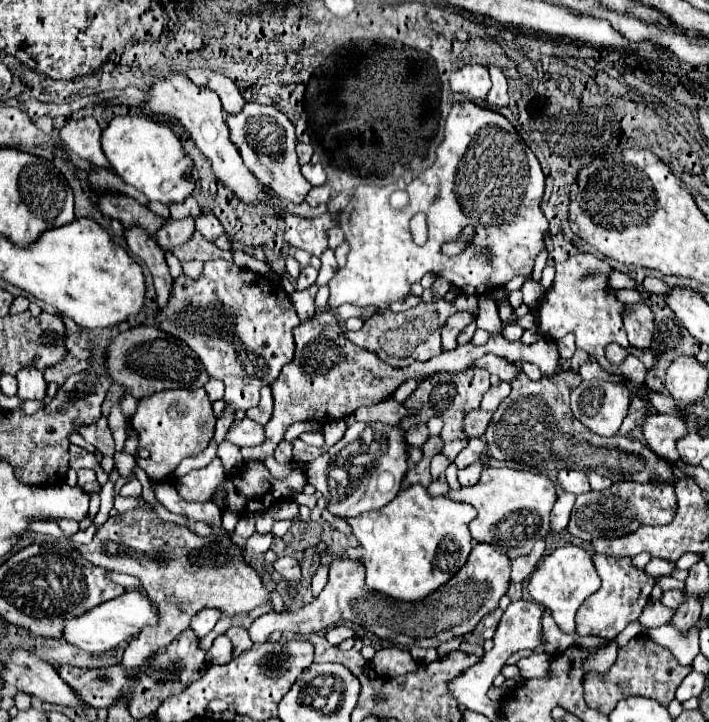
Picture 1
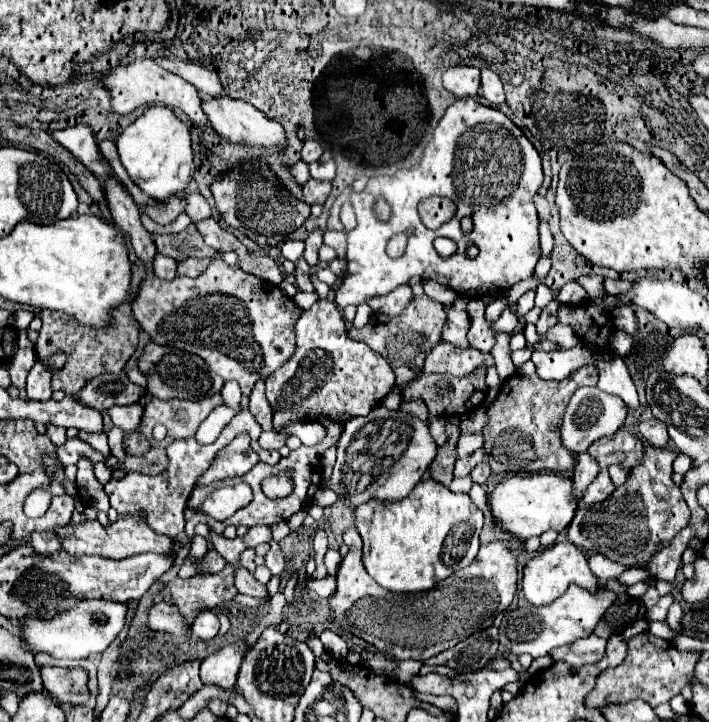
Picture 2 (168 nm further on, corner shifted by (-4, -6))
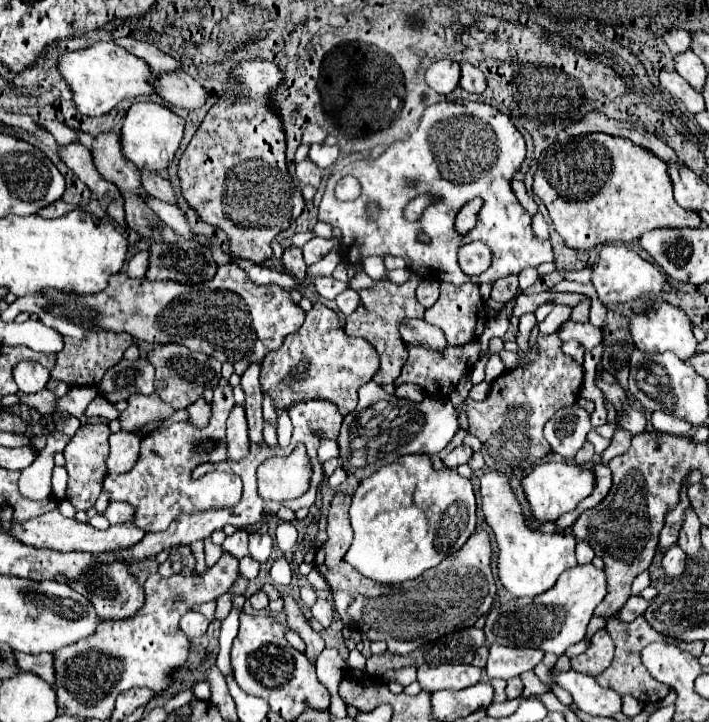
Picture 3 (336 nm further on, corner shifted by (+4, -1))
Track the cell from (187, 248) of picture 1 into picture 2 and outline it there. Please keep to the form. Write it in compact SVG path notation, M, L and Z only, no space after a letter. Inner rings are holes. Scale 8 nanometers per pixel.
M189 224L183 232L177 232L177 234L163 234L163 236L153 236L155 244L157 244L157 250L169 258L175 258L175 260L185 260L185 258L219 258L219 252L209 248L205 242L203 242L203 236L201 232L197 230L195 224Z

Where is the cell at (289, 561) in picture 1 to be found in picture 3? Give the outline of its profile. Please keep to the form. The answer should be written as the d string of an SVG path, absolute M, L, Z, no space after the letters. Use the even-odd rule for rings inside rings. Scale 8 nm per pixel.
M257 531L249 533L249 553L255 561L265 563L271 555L271 549L273 549L273 539L267 533L257 533Z

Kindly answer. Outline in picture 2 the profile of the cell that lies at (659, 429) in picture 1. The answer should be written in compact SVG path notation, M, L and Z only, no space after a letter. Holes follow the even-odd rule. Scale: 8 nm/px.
M651 418L651 420L645 420L639 424L639 432L641 436L647 440L647 444L655 446L655 448L665 448L667 442L669 442L669 434L667 434L667 428L665 424L661 424L657 418Z

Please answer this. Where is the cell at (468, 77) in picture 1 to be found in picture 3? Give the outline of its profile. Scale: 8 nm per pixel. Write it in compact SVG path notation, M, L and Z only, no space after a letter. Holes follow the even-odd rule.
M451 59L435 61L425 73L425 81L433 91L441 95L451 93L459 83L459 63Z

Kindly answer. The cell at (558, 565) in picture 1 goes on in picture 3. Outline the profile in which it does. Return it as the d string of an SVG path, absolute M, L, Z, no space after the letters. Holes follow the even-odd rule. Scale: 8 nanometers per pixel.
M489 471L481 477L481 509L485 515L487 525L491 527L497 543L497 575L501 585L513 595L513 597L535 597L545 591L549 591L559 575L577 565L575 561L575 539L573 535L547 535L537 529L529 529L525 523L523 507L517 501L509 479L497 471Z

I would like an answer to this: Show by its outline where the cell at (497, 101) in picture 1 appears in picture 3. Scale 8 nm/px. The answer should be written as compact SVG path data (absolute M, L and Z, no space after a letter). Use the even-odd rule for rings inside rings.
M461 63L459 87L463 87L467 93L483 95L487 89L487 81L485 81L485 75L477 67L473 67L471 63Z

